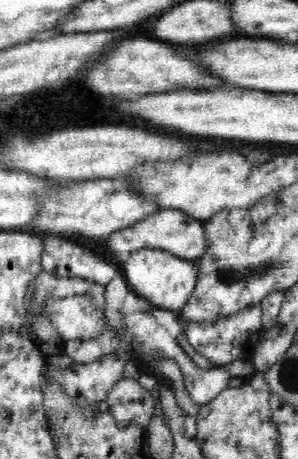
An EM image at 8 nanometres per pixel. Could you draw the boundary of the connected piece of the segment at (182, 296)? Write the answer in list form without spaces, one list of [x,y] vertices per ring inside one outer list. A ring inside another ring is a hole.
[[[143,248],[135,251],[130,259],[123,263],[123,273],[129,289],[151,303],[154,308],[173,311],[176,315],[189,301],[196,286],[195,263],[172,256],[171,253],[159,249]]]

